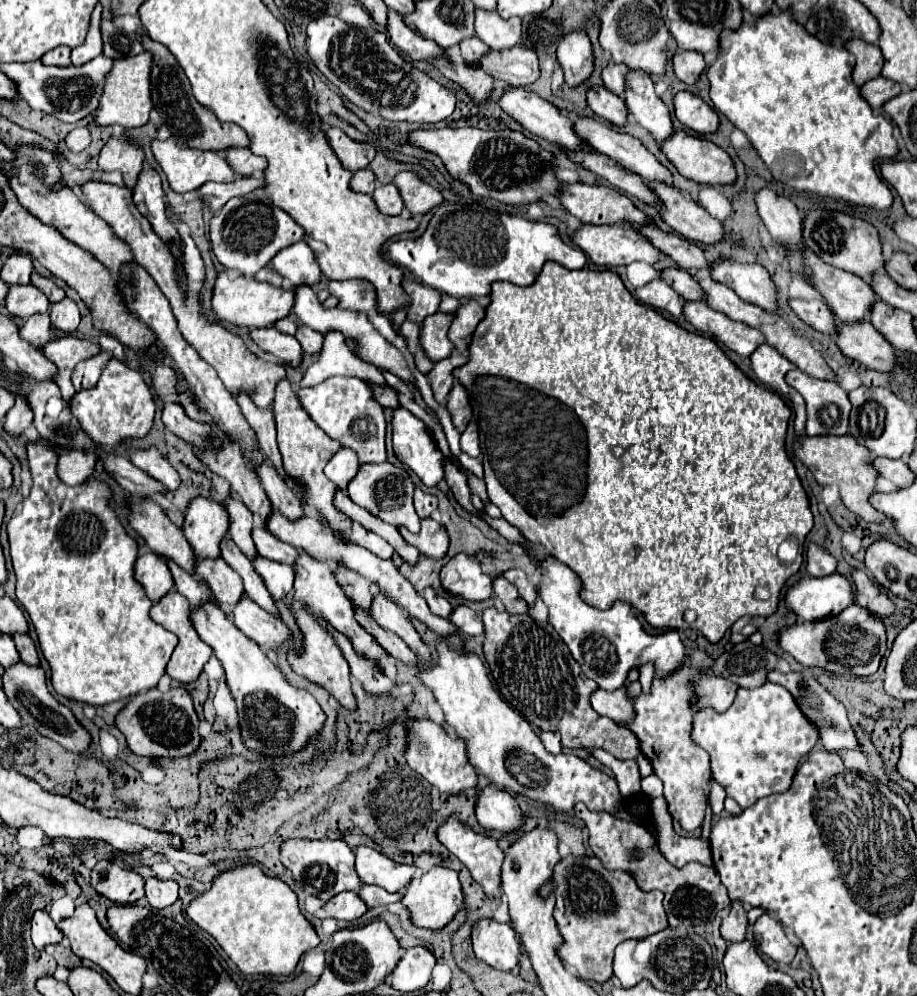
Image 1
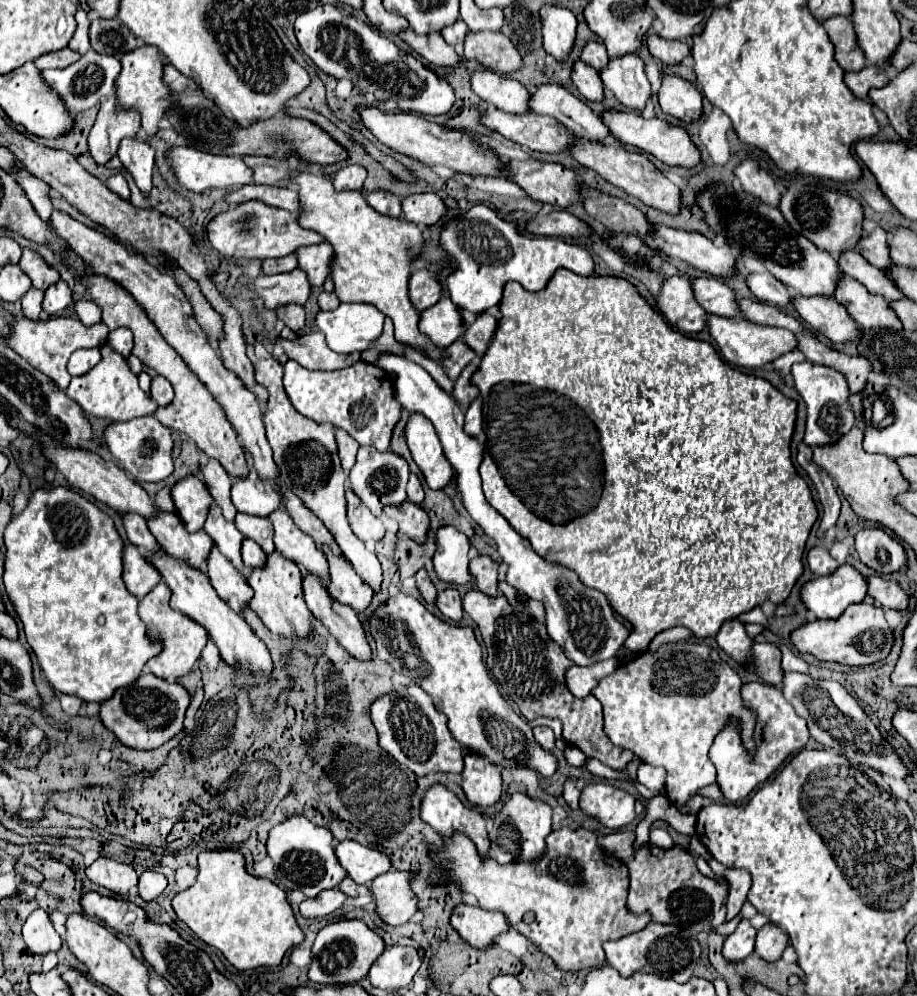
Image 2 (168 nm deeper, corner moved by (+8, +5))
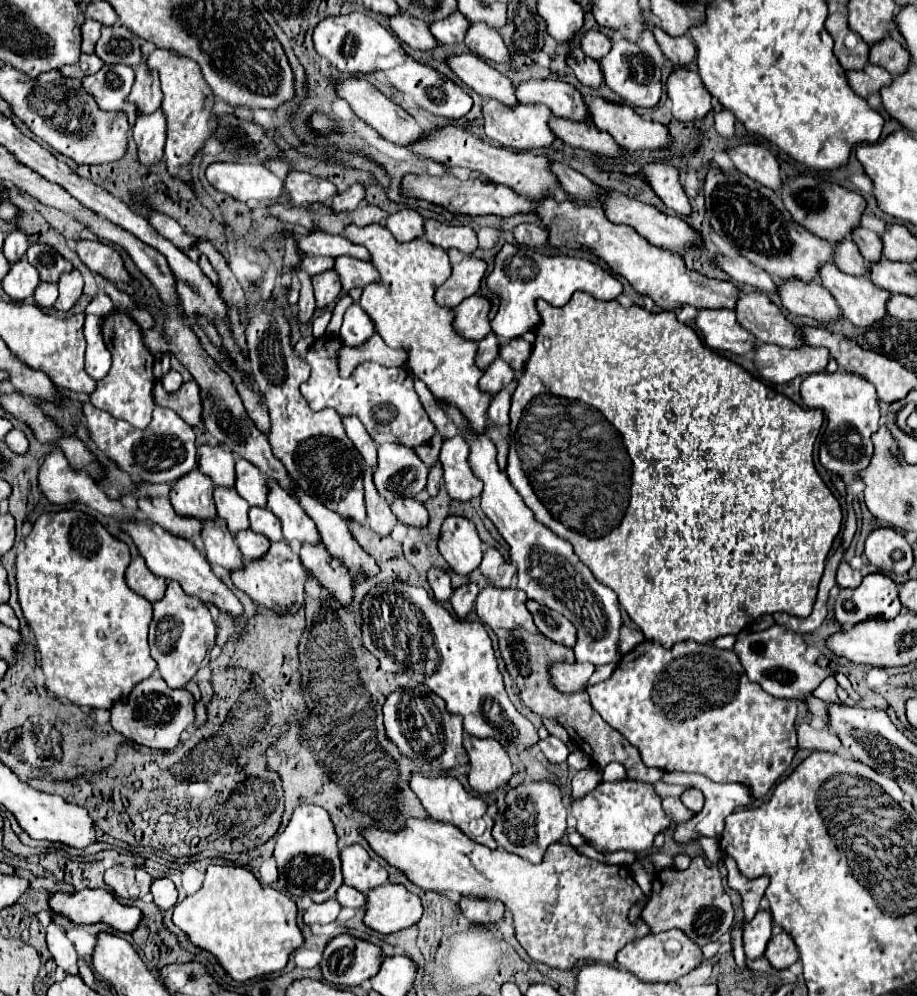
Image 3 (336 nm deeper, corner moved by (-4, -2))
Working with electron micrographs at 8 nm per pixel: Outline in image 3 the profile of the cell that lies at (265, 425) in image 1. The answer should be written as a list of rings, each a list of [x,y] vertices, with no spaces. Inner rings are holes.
[[[199,241],[197,247],[209,257],[211,265],[215,267],[219,281],[221,281],[221,297],[229,307],[229,321],[231,321],[231,329],[235,335],[235,341],[241,345],[243,355],[247,355],[247,347],[245,347],[245,327],[241,323],[241,307],[245,305],[245,291],[241,287],[241,283],[237,281],[237,277],[231,273],[227,261],[223,259],[223,255],[209,243],[209,241]]]

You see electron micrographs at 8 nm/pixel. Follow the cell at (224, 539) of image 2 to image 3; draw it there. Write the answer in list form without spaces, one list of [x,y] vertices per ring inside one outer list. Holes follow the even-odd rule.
[[[215,485],[213,499],[217,505],[219,517],[223,517],[227,521],[227,527],[231,533],[237,533],[239,529],[249,527],[249,519],[247,519],[249,505],[245,503],[245,499],[241,499],[237,495],[237,491],[233,491],[233,487],[217,487]]]

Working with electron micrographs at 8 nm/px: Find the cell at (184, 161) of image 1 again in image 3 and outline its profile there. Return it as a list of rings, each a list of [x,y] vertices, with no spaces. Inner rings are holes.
[[[213,163],[205,175],[217,191],[237,201],[277,201],[283,195],[283,179],[261,163]]]

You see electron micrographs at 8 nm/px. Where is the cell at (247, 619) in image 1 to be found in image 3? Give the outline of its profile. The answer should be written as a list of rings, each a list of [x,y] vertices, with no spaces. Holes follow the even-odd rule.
[[[221,517],[203,521],[205,531],[201,531],[207,551],[207,561],[219,563],[221,567],[233,571],[243,567],[239,547],[235,543],[235,537],[229,535],[229,529],[225,527],[225,521]]]

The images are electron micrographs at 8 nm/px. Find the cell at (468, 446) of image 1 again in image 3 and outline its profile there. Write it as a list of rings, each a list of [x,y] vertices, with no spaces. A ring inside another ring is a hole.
[[[507,389],[499,391],[489,407],[489,419],[497,427],[509,425],[509,405],[511,405],[511,393]]]

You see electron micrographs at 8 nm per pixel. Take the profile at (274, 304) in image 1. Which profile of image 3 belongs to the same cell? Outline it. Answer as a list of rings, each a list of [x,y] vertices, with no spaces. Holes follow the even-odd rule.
[[[333,269],[325,271],[321,275],[315,275],[313,287],[315,287],[315,299],[317,299],[319,309],[327,307],[341,295],[341,279],[339,279],[337,271],[333,271]]]

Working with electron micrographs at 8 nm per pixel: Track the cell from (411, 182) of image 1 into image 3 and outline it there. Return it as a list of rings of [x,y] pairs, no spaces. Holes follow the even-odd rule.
[[[435,219],[425,221],[425,239],[445,251],[459,249],[463,253],[473,253],[477,249],[477,235],[471,227],[453,227]]]

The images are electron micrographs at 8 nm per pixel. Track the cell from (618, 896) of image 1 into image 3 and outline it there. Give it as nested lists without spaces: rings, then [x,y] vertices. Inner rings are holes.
[[[411,817],[405,821],[405,827],[401,827],[395,833],[367,827],[365,831],[361,831],[361,835],[365,835],[367,843],[379,857],[383,857],[391,867],[397,867],[399,871],[403,871],[421,889],[457,891],[463,897],[487,897],[487,899],[503,901],[503,905],[513,913],[515,935],[521,947],[527,951],[527,955],[533,961],[541,961],[549,967],[571,969],[579,965],[579,961],[613,963],[621,947],[625,947],[633,939],[649,935],[649,929],[645,929],[643,921],[639,921],[637,925],[631,925],[627,919],[629,909],[635,903],[645,899],[629,867],[603,865],[585,855],[579,855],[571,845],[565,845],[565,843],[549,845],[543,861],[535,865],[535,863],[529,863],[527,859],[521,859],[519,855],[507,853],[501,847],[489,849],[485,845],[479,845],[471,841],[457,827],[435,821],[431,817],[427,819]]]

